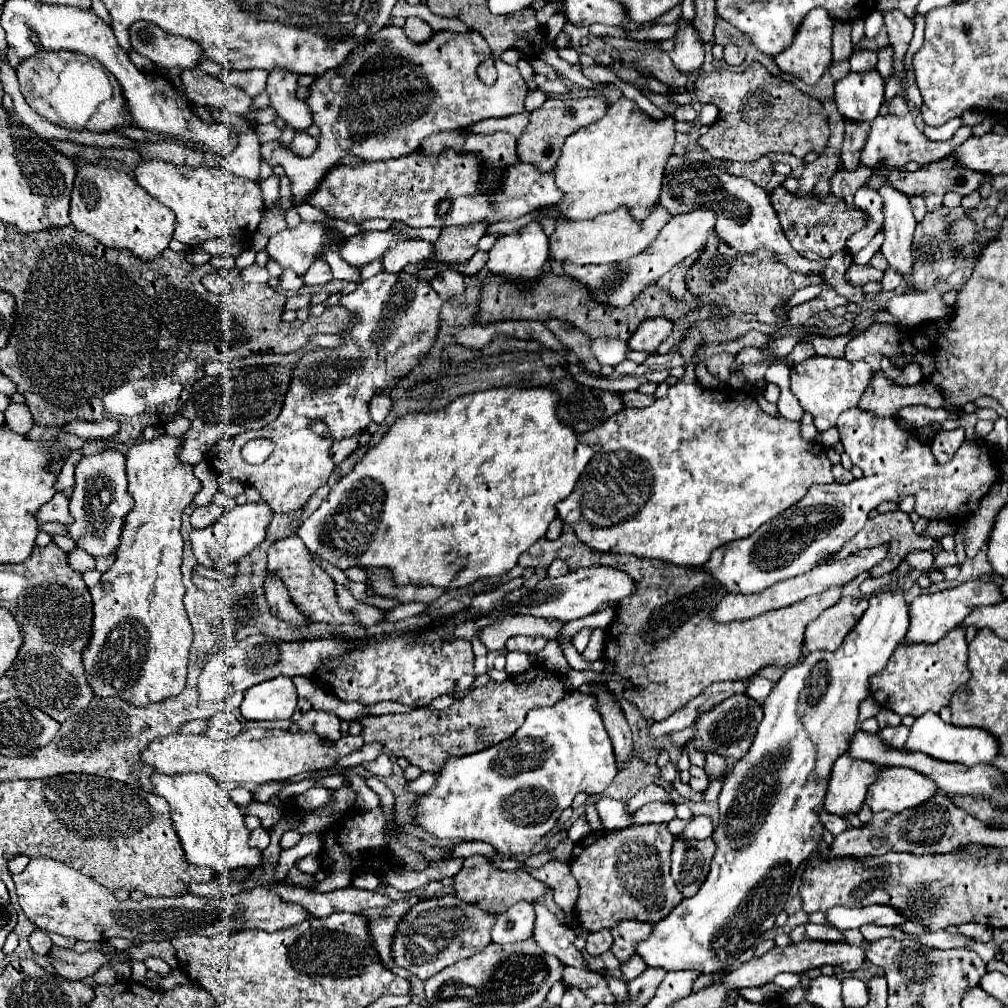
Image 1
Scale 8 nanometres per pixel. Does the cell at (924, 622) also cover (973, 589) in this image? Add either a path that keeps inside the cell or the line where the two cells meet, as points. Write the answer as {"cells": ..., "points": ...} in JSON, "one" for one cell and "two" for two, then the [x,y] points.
{"cells":"one","points":[[947,598]]}

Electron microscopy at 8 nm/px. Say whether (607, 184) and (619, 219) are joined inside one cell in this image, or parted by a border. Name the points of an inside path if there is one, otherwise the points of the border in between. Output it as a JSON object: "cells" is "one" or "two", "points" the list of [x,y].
{"cells":"two","points":[[590,218],[595,218],[603,213],[614,212],[614,210],[621,207],[626,207],[627,211],[631,212],[634,220],[644,221],[647,217]]}

